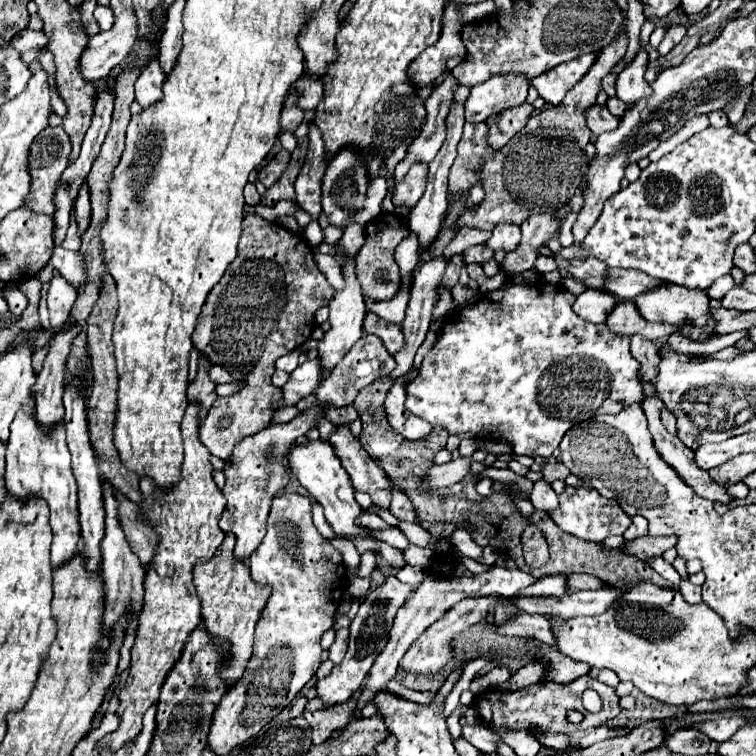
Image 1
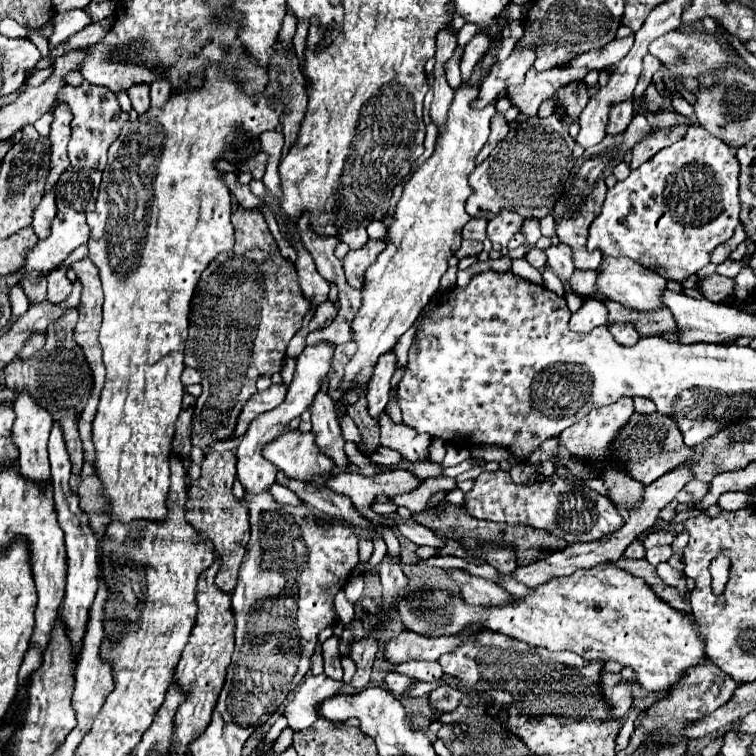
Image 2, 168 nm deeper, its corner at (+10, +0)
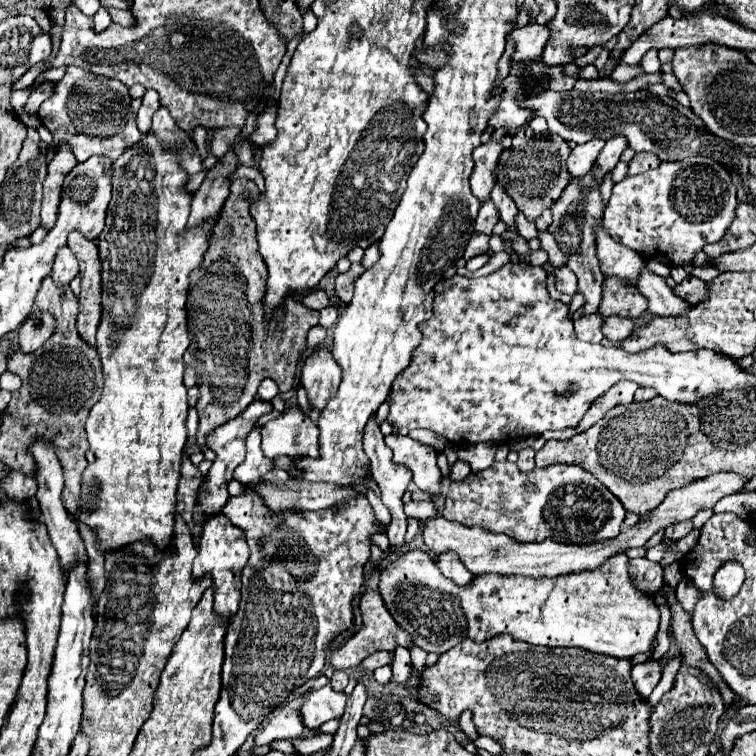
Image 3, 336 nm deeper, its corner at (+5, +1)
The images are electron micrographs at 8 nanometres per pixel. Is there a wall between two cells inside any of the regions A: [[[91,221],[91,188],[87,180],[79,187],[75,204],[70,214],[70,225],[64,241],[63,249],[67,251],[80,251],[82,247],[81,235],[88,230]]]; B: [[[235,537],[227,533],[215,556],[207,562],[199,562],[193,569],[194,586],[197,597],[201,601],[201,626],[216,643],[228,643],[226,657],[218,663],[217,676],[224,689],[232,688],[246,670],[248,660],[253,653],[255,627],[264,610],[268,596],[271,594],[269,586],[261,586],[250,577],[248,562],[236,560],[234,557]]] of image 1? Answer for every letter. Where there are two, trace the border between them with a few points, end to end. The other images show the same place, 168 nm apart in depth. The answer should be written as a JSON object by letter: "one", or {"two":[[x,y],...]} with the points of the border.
{"A":{"two":[[73,209],[77,225],[76,231],[80,236]]},"B":"one"}

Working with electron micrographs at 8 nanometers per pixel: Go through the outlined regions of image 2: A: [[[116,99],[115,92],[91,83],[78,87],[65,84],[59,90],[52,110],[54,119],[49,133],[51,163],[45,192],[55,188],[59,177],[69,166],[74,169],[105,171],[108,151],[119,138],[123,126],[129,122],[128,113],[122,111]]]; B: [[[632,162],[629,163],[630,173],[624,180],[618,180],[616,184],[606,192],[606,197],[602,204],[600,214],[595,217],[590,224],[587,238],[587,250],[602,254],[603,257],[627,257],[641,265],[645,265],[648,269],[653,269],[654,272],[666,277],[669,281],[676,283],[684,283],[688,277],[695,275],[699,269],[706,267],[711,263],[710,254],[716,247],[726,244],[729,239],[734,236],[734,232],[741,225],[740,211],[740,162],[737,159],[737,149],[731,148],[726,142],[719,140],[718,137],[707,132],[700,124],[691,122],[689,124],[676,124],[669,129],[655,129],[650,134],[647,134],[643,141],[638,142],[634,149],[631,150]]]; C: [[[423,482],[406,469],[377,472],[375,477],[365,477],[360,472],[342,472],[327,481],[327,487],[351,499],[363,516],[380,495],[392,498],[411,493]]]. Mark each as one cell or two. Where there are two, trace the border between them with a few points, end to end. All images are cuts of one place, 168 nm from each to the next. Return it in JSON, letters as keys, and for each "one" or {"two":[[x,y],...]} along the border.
{"A":{"two":[[57,101],[63,101],[72,115],[67,144],[70,165]]},"B":{"two":[[690,123],[687,131],[681,138],[664,146],[657,153],[631,170]]},"C":"one"}

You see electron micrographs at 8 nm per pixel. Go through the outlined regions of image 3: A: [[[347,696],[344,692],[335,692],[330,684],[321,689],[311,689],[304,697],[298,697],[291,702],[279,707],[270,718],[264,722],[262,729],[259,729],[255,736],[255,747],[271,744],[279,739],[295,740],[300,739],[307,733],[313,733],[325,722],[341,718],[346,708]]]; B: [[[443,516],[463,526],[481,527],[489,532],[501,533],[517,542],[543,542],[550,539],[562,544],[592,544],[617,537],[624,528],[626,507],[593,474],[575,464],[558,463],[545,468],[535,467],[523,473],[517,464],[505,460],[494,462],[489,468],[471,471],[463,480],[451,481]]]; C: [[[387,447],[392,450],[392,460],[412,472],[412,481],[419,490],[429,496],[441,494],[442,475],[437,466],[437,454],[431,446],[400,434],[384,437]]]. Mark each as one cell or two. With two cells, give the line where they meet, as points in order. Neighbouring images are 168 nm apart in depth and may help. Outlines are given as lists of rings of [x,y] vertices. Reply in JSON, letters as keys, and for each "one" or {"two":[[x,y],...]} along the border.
{"A":{"two":[[303,697],[298,707],[298,713],[306,731]]},"B":"one","C":"one"}

